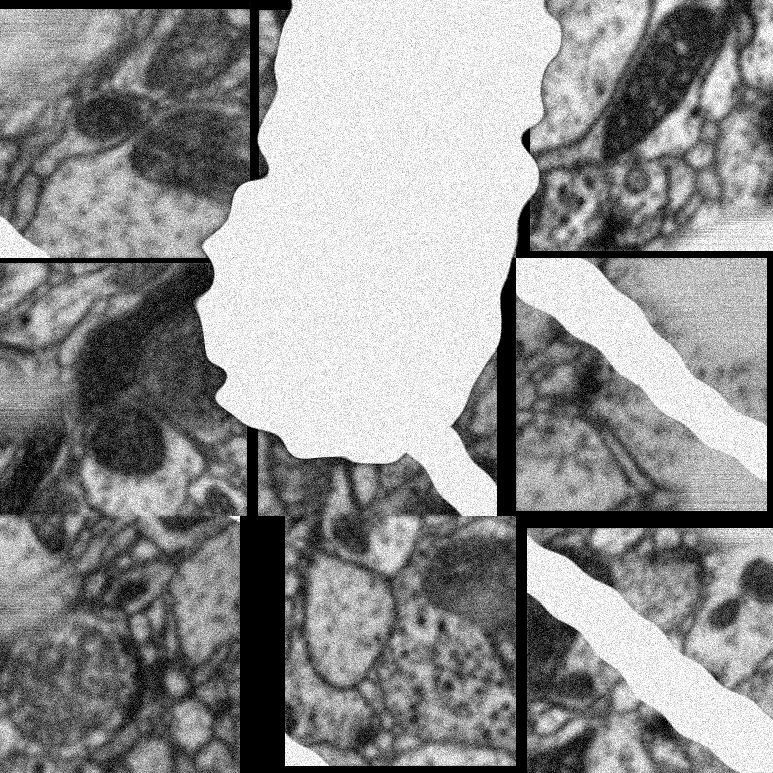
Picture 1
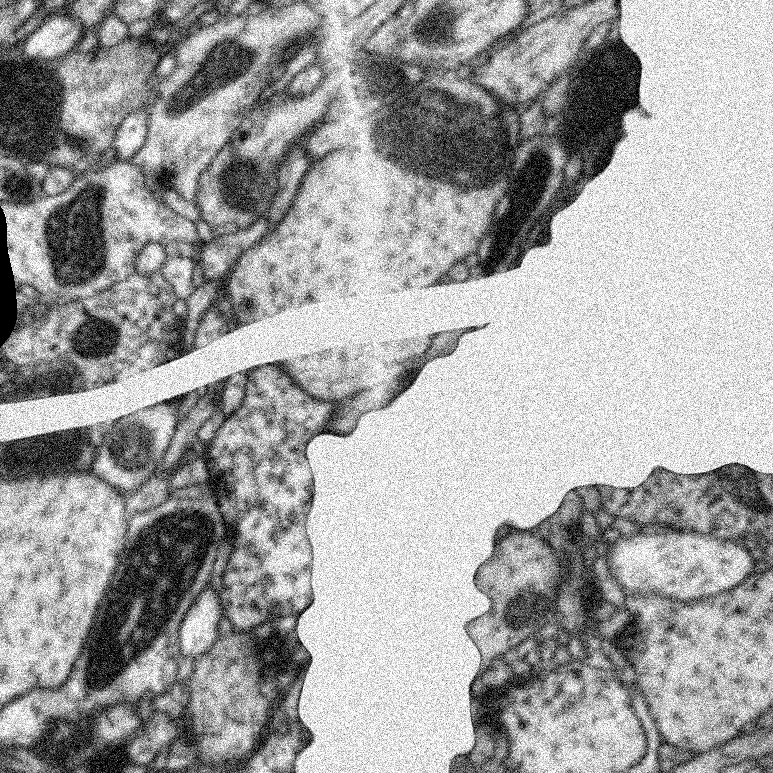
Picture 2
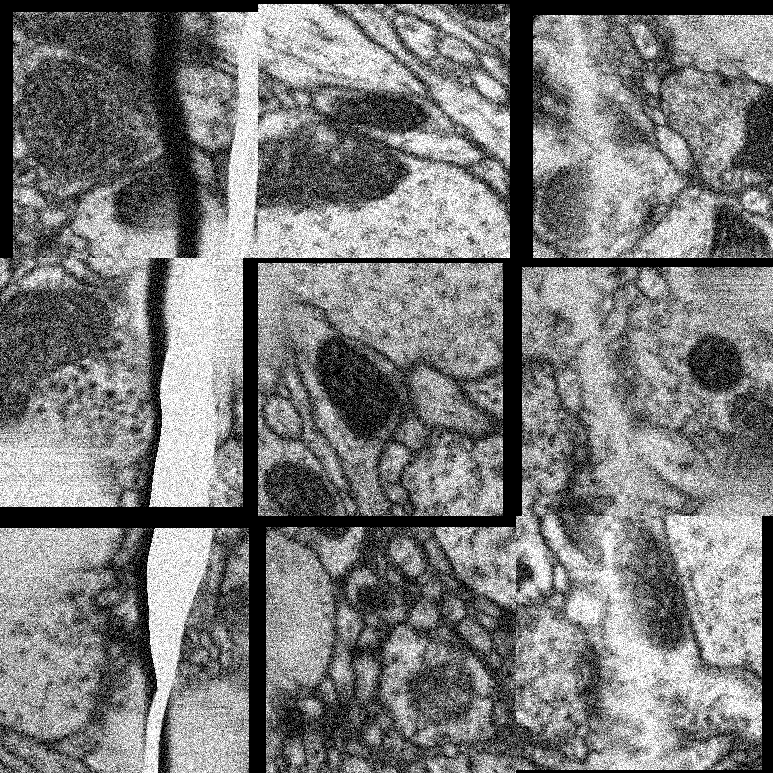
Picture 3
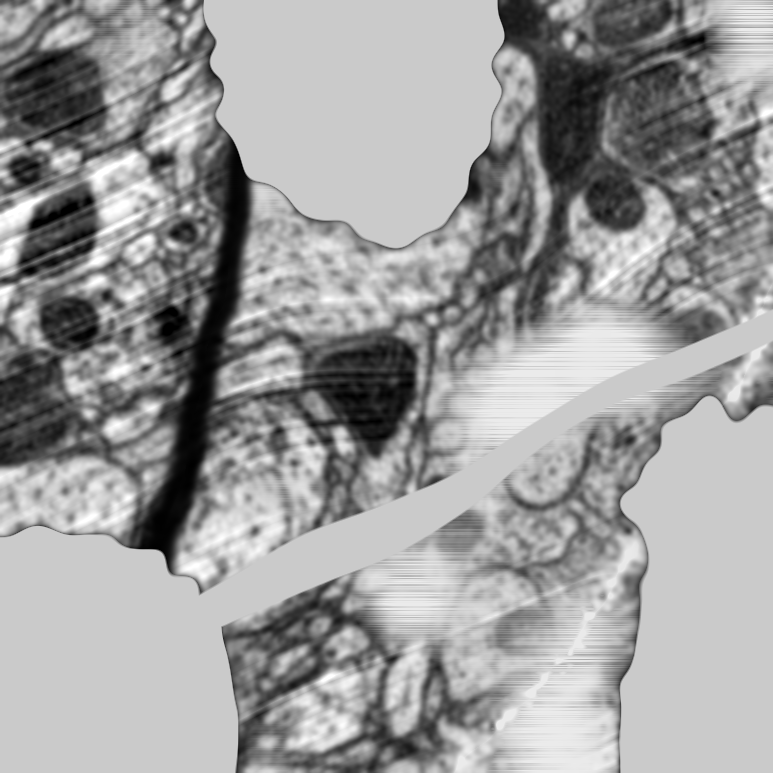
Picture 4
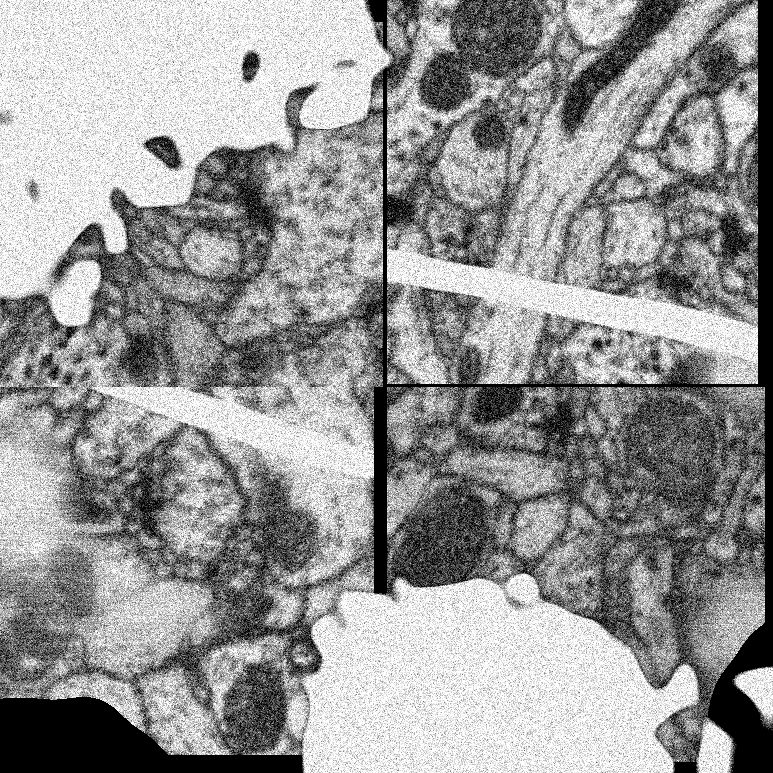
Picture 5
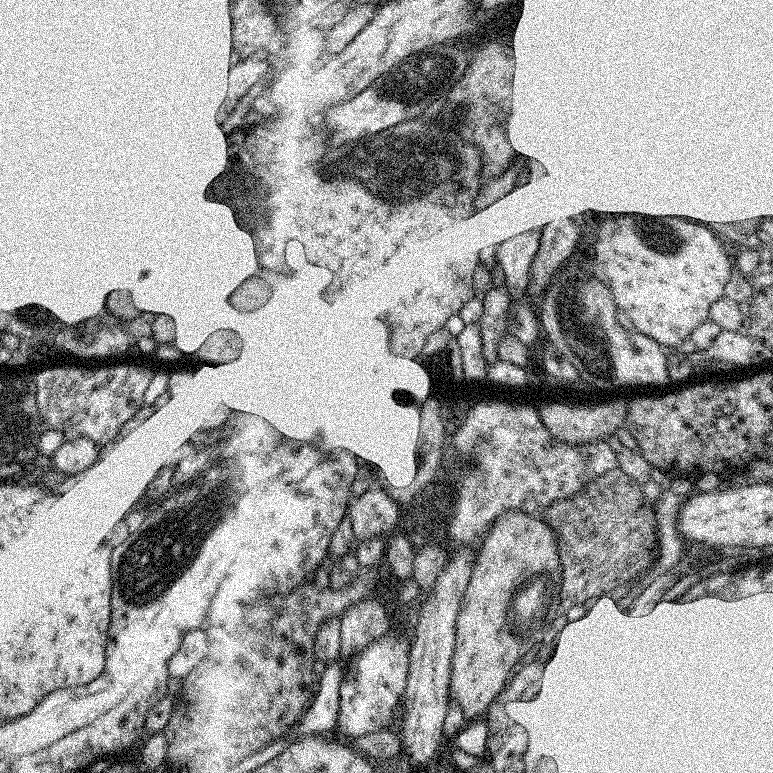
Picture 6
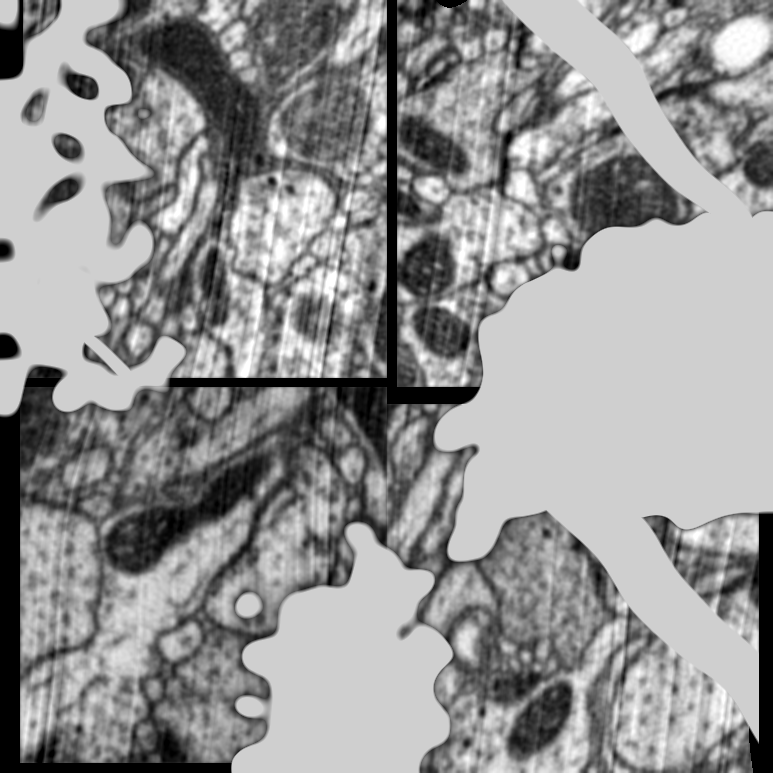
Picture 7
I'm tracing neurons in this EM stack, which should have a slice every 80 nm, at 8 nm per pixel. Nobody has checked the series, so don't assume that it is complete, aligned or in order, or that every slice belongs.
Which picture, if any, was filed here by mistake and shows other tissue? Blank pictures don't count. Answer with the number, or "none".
5

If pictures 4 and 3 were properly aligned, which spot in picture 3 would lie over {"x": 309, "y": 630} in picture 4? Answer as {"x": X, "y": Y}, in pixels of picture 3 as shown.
{"x": 462, "y": 615}

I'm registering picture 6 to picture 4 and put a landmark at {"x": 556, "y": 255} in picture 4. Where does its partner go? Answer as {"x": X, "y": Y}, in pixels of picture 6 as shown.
{"x": 581, "y": 264}

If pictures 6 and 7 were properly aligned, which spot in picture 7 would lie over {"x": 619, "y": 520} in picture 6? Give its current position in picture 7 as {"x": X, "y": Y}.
{"x": 550, "y": 558}

